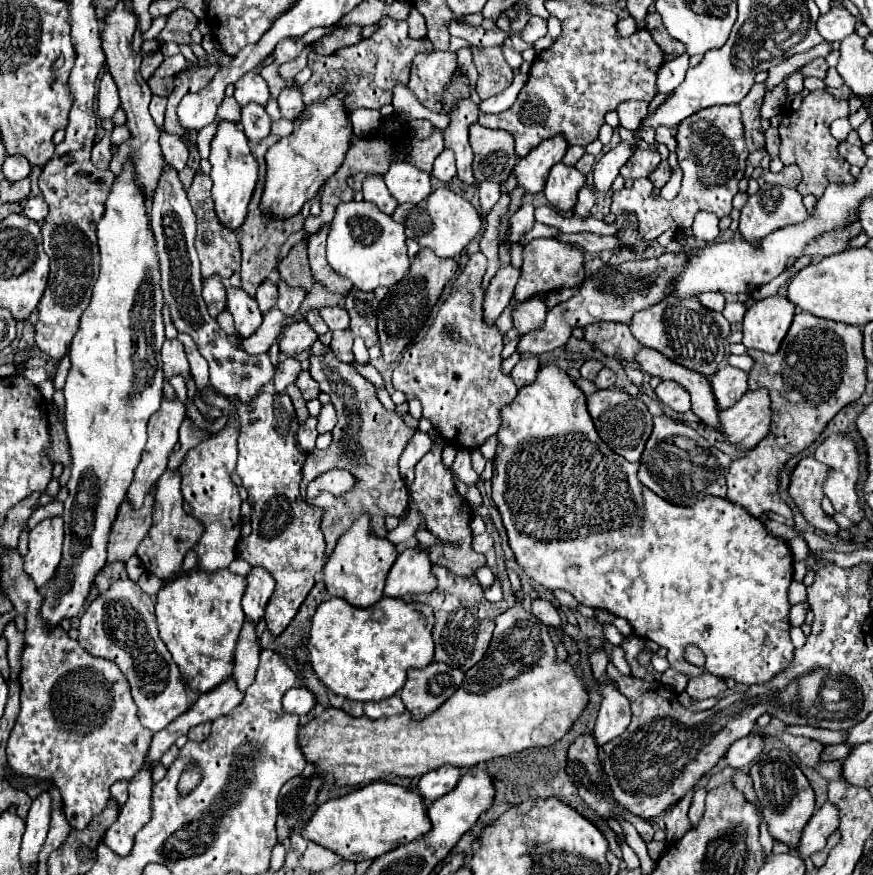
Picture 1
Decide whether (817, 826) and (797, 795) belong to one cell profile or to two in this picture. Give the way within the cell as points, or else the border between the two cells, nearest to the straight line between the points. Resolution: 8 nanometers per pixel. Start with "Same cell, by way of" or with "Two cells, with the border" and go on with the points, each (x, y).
Two cells, with the border (797, 852), (801, 843), (801, 836), (803, 830), (806, 828), (807, 822), (809, 822), (809, 820), (813, 817), (813, 814), (815, 812)

